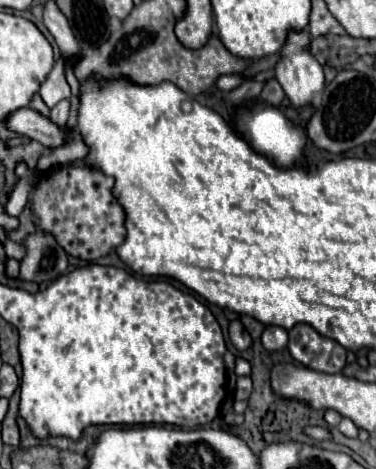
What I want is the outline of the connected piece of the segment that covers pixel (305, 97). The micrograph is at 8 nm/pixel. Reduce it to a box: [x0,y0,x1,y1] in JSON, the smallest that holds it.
[275,30,323,106]

